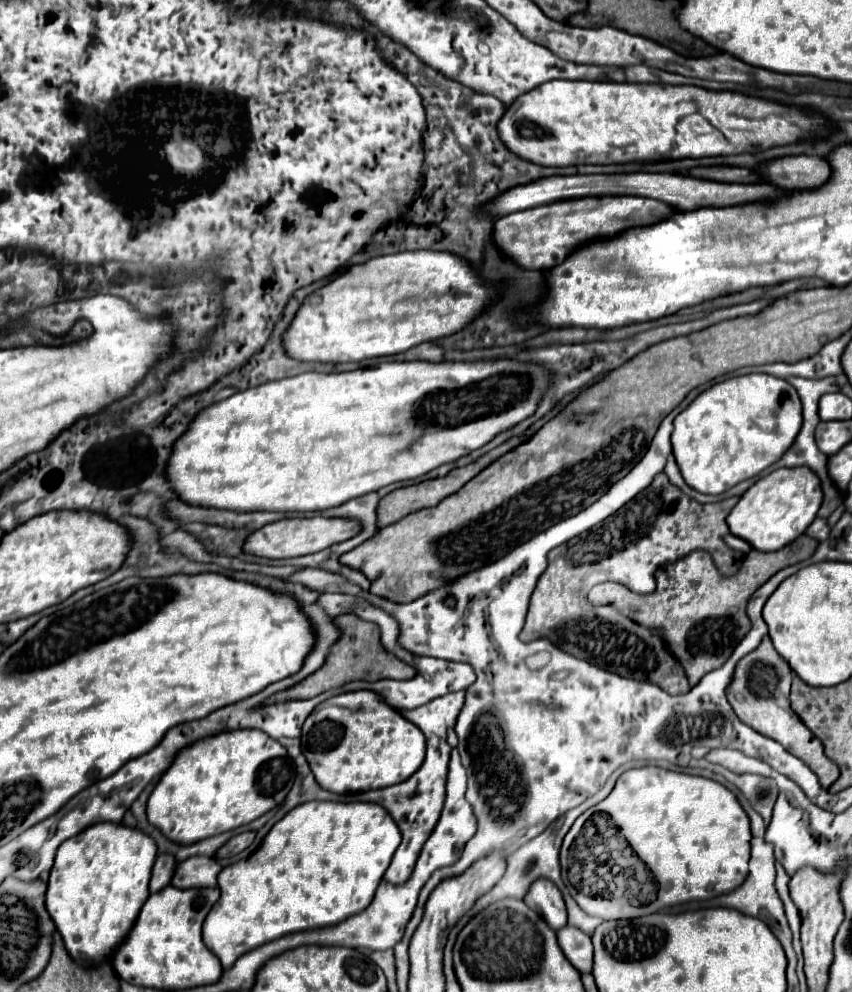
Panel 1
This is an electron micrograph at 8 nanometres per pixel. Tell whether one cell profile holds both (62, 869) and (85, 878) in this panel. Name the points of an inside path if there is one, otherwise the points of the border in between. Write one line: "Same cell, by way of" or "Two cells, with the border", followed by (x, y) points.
Same cell, by way of (73, 881)

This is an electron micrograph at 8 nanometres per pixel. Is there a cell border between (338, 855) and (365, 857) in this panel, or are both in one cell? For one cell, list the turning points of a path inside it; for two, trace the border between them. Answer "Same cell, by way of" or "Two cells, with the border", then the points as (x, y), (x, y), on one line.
Same cell, by way of (352, 859)

